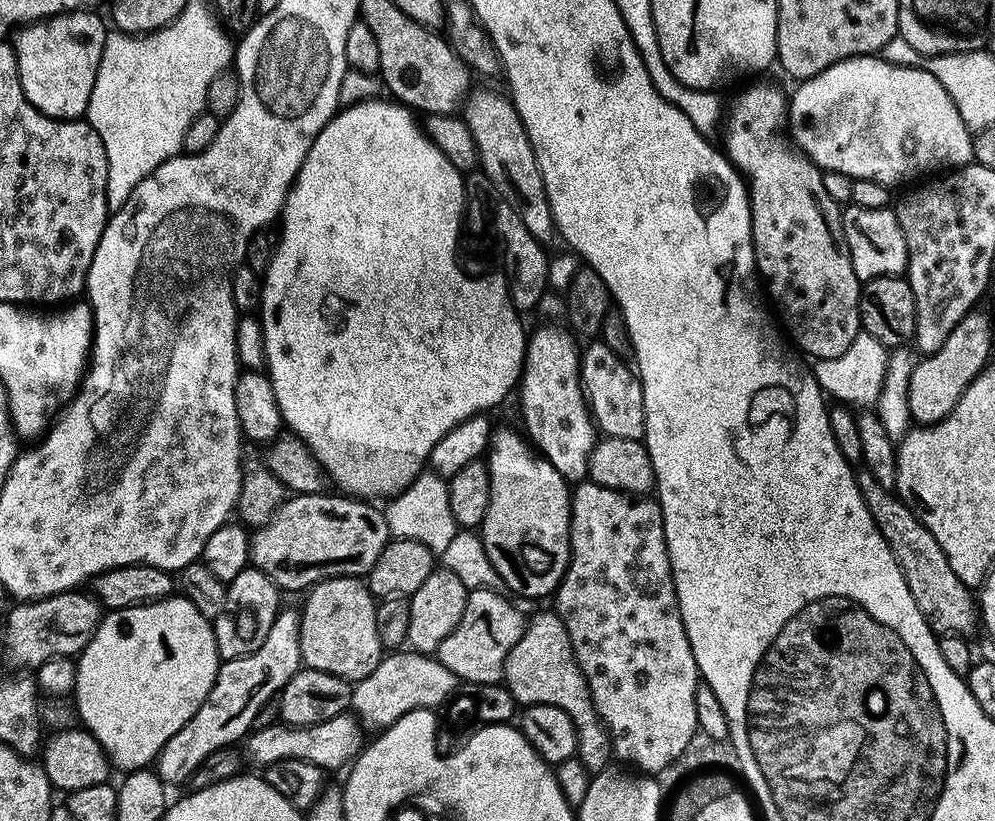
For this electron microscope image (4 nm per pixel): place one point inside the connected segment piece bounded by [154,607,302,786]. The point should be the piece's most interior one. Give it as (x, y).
(242, 686)

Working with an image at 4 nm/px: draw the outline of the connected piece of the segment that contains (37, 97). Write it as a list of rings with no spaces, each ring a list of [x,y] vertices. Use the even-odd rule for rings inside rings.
[[[92,10],[64,12],[61,16],[37,20],[15,33],[20,85],[26,98],[42,114],[56,120],[75,120],[87,113],[96,71],[102,62],[102,50],[109,33],[96,14]]]

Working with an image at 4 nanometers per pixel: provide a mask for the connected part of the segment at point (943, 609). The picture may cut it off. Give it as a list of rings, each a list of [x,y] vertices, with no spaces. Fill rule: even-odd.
[[[866,470],[856,472],[856,485],[866,502],[866,510],[870,510],[870,518],[874,518],[882,538],[886,538],[925,622],[940,636],[971,637],[971,632],[978,628],[977,597],[973,589],[950,570],[950,562],[946,562],[946,554],[934,534],[926,530],[924,523],[901,502],[895,491],[874,482],[874,476]]]

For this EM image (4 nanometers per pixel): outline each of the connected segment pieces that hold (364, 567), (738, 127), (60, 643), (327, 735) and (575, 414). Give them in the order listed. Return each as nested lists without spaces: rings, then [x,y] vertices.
[[[311,492],[305,496],[289,495],[270,518],[270,522],[251,533],[248,542],[251,567],[266,574],[266,578],[274,581],[276,587],[285,593],[303,593],[319,580],[329,580],[335,576],[367,577],[368,571],[374,566],[374,562],[378,562],[382,550],[388,545],[390,537],[386,518],[379,507],[372,505],[375,503],[365,502],[347,494],[328,495],[324,492]]]
[[[756,84],[746,89],[733,102],[732,109],[729,112],[727,109],[723,147],[728,159],[733,161],[737,169],[750,181],[752,245],[756,255],[756,270],[763,287],[764,284],[768,287],[768,292],[784,319],[783,327],[786,332],[788,327],[788,332],[792,335],[791,343],[801,353],[809,352],[816,360],[838,358],[849,349],[850,342],[862,331],[862,282],[854,274],[854,266],[844,246],[841,205],[836,204],[830,194],[826,194],[826,186],[822,186],[821,169],[786,139],[784,131],[788,102],[786,92],[784,96],[782,89],[770,84]]]
[[[73,590],[43,596],[41,600],[26,600],[13,603],[8,612],[8,621],[4,624],[4,652],[17,664],[20,670],[39,670],[43,664],[59,656],[79,657],[80,651],[90,642],[94,630],[100,625],[102,605],[95,595],[84,590]]]
[[[352,714],[335,716],[326,722],[318,722],[305,728],[291,728],[283,722],[275,723],[268,724],[265,728],[257,727],[247,737],[243,745],[245,748],[242,748],[243,755],[247,759],[249,756],[254,763],[265,764],[265,766],[271,766],[283,760],[304,760],[307,764],[313,764],[325,770],[340,767],[343,769],[345,765],[360,755],[366,744],[363,732],[365,729],[361,721]]]
[[[548,324],[545,328],[538,329],[533,336],[531,333],[527,337],[524,345],[524,369],[520,372],[518,385],[520,416],[524,419],[523,431],[527,439],[538,449],[539,455],[549,460],[554,470],[558,470],[558,474],[562,474],[565,480],[580,482],[588,475],[588,459],[598,443],[598,429],[593,421],[592,413],[588,411],[584,389],[580,387],[582,352],[579,347],[576,349],[577,337],[567,327],[564,328],[555,328],[554,325]]]

